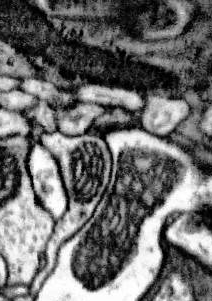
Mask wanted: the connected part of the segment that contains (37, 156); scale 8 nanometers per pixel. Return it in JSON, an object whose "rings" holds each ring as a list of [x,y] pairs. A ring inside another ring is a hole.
{"rings":[[[32,122],[30,136],[34,144],[28,152],[26,168],[32,178],[32,186],[34,186],[38,204],[54,220],[58,220],[66,212],[66,192],[62,188],[62,180],[58,176],[58,164],[54,164],[54,156],[50,156],[50,152],[46,152],[44,148],[38,148],[38,144],[36,144],[42,133],[44,133],[43,128]]]}

